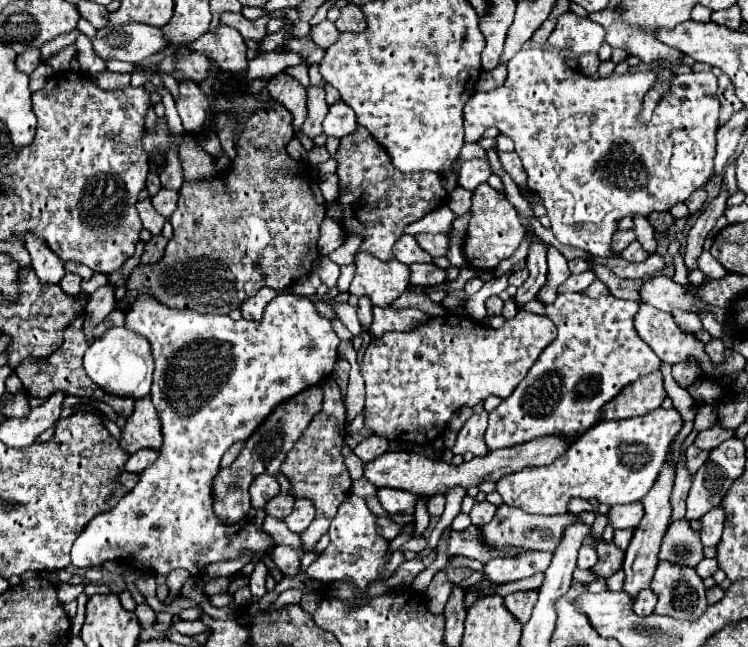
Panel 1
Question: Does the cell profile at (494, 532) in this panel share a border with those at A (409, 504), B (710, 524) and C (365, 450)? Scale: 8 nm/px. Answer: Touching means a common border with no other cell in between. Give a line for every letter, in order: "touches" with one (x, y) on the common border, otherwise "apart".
A: apart
B: apart
C: apart

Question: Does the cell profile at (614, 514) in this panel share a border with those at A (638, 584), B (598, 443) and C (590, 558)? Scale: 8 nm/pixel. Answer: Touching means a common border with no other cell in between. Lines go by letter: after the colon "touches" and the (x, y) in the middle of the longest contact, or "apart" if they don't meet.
A: touches (642, 514)
B: touches (625, 504)
C: apart

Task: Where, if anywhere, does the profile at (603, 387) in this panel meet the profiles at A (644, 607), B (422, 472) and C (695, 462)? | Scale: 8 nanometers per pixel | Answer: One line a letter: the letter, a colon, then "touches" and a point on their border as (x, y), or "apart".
A: apart
B: touches (531, 440)
C: apart

